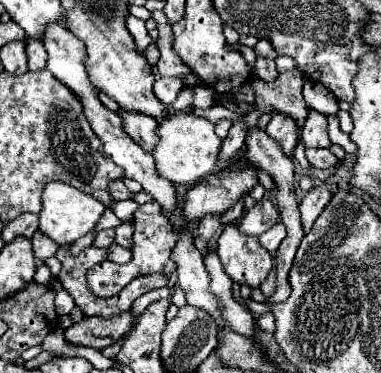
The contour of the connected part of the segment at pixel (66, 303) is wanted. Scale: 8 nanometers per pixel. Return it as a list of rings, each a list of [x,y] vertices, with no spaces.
[[[61,289],[56,293],[54,304],[57,315],[70,313],[75,306],[74,299],[65,289]]]

